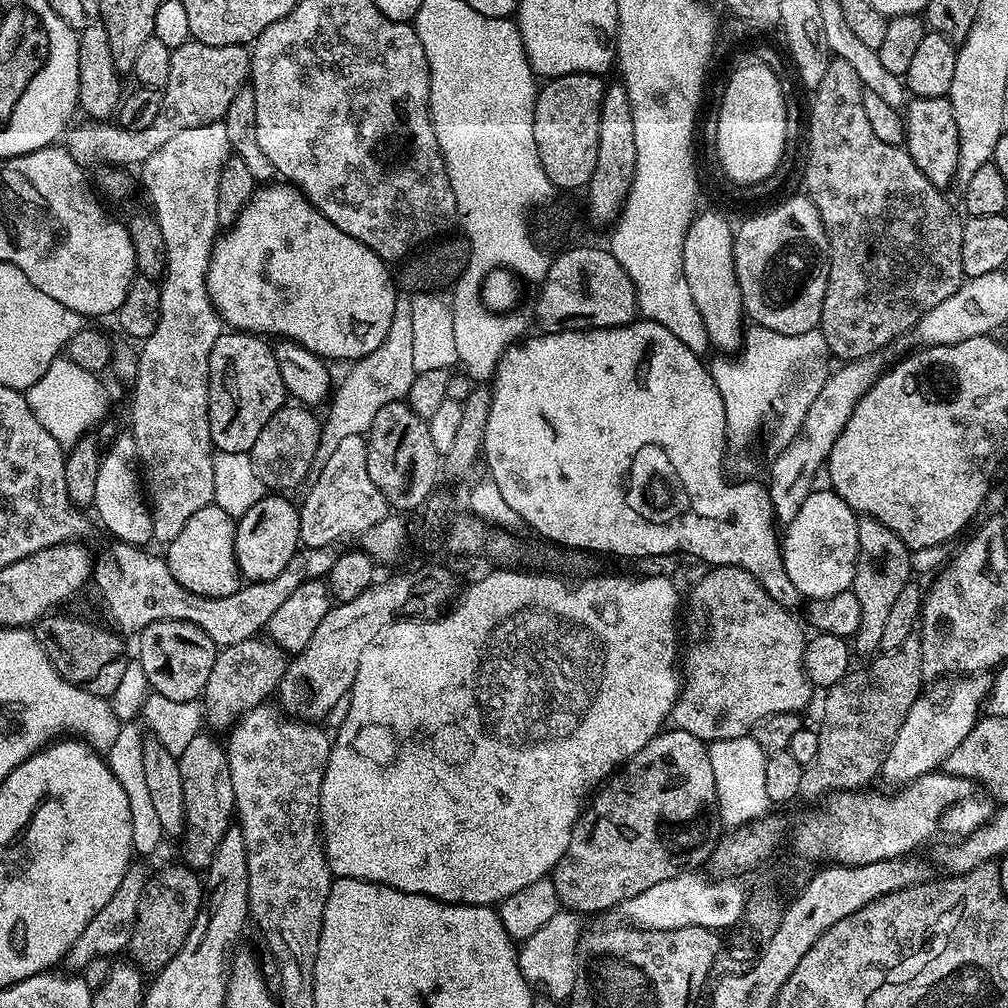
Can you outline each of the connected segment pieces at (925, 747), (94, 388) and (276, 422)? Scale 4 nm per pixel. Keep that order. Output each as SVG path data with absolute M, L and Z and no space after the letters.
M984 674L957 675L949 680L937 679L929 688L910 706L883 762L880 778L888 784L896 784L892 786L911 784L918 777L943 767L946 758L960 745L962 738L970 734L973 723L980 719L982 705L988 699L990 680Z
M66 358L50 362L46 374L42 374L34 386L26 389L26 395L34 418L38 418L38 422L42 422L42 426L46 426L46 430L50 430L50 434L54 434L62 446L77 444L83 436L89 435L93 431L92 427L110 409L101 377L90 370L82 370L82 366Z
M285 406L279 408L262 426L262 434L254 441L250 453L254 474L262 478L265 489L288 490L284 488L296 488L304 479L307 481L310 476L311 462L314 461L315 450L319 447L321 434L321 423L311 416L309 409L304 406Z

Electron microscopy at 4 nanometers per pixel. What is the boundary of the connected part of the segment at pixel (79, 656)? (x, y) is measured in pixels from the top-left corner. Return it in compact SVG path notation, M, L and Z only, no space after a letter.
M49 614L37 620L34 631L38 642L46 650L50 662L58 670L58 674L62 674L66 682L90 694L111 697L130 661L130 656L124 653L124 644L120 641L123 639L107 627L99 628L96 624L78 620L74 616L56 615L60 614Z

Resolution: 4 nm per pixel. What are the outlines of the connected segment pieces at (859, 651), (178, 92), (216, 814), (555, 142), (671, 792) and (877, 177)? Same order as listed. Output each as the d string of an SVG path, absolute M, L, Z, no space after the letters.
M867 518L857 519L856 533L858 534L858 550L856 551L856 565L850 591L861 603L861 621L858 630L852 637L853 651L860 657L875 657L881 649L883 627L886 626L887 615L894 606L902 586L906 586L913 579L913 553L898 538L898 534L891 532L882 522Z
M194 39L188 40L182 46L172 49L170 78L162 89L160 109L154 117L154 122L150 122L150 126L144 127L143 130L126 130L115 122L84 122L88 124L67 129L66 147L74 162L82 166L100 163L104 166L129 166L128 164L139 166L146 158L150 158L150 154L154 154L154 150L166 146L166 142L170 142L174 134L182 134L182 130L190 130L194 126L206 126L223 121L226 110L230 110L230 102L234 102L234 94L238 94L238 90L245 87L249 80L250 52L245 45L206 46Z
M199 734L187 743L186 750L178 755L178 759L184 795L184 830L179 841L179 859L193 870L207 870L218 850L218 842L222 842L226 830L233 823L236 810L228 753L221 741L219 744L214 737Z
M591 72L553 76L536 94L534 142L542 170L549 185L556 188L583 189L594 174L598 162L600 104L604 101L605 81Z
M669 727L642 746L642 750L587 801L572 832L570 846L566 846L566 854L562 854L550 878L567 911L573 914L604 912L607 908L615 909L623 900L634 898L634 894L642 894L642 890L650 890L650 886L658 882L666 882L666 878L704 866L700 864L707 865L721 835L720 803L708 744L694 738L694 734L686 734L686 730Z
M835 58L829 59L826 78L822 78L822 82L814 89L816 101L813 102L812 113L808 116L808 161L804 164L805 189L803 188L803 191L808 199L812 201L812 205L816 207L822 218L822 226L826 230L826 238L828 239L829 258L828 289L826 290L826 298L822 298L822 314L820 315L818 329L826 338L829 353L835 359L837 356L837 361L840 362L883 353L885 351L883 348L891 340L898 339L903 332L905 335L919 322L922 314L934 310L934 306L938 306L938 302L950 298L950 294L954 294L954 290L958 290L958 286L964 283L966 279L962 270L962 230L964 225L961 213L959 211L956 213L952 209L951 202L944 197L945 193L941 189L935 188L926 178L926 174L922 174L922 170L918 170L918 166L914 166L914 162L907 150L899 144L881 142L874 135L874 130L868 119L866 119L865 91L864 84L858 78L854 66L850 66L850 62Z

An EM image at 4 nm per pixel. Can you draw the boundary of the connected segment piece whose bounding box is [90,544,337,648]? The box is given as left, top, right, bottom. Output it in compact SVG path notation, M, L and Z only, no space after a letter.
M120 544L113 552L95 561L91 583L96 583L96 592L100 595L100 608L117 633L132 632L138 634L146 626L163 620L190 622L198 626L220 648L234 646L234 642L246 642L259 637L267 629L270 618L286 603L286 598L302 586L307 580L319 580L327 577L334 566L337 553L331 547L301 547L286 562L286 570L282 574L270 578L266 582L248 582L234 594L226 594L226 598L210 598L202 594L194 594L186 590L170 574L168 561L163 555L151 556L148 550L140 546Z

